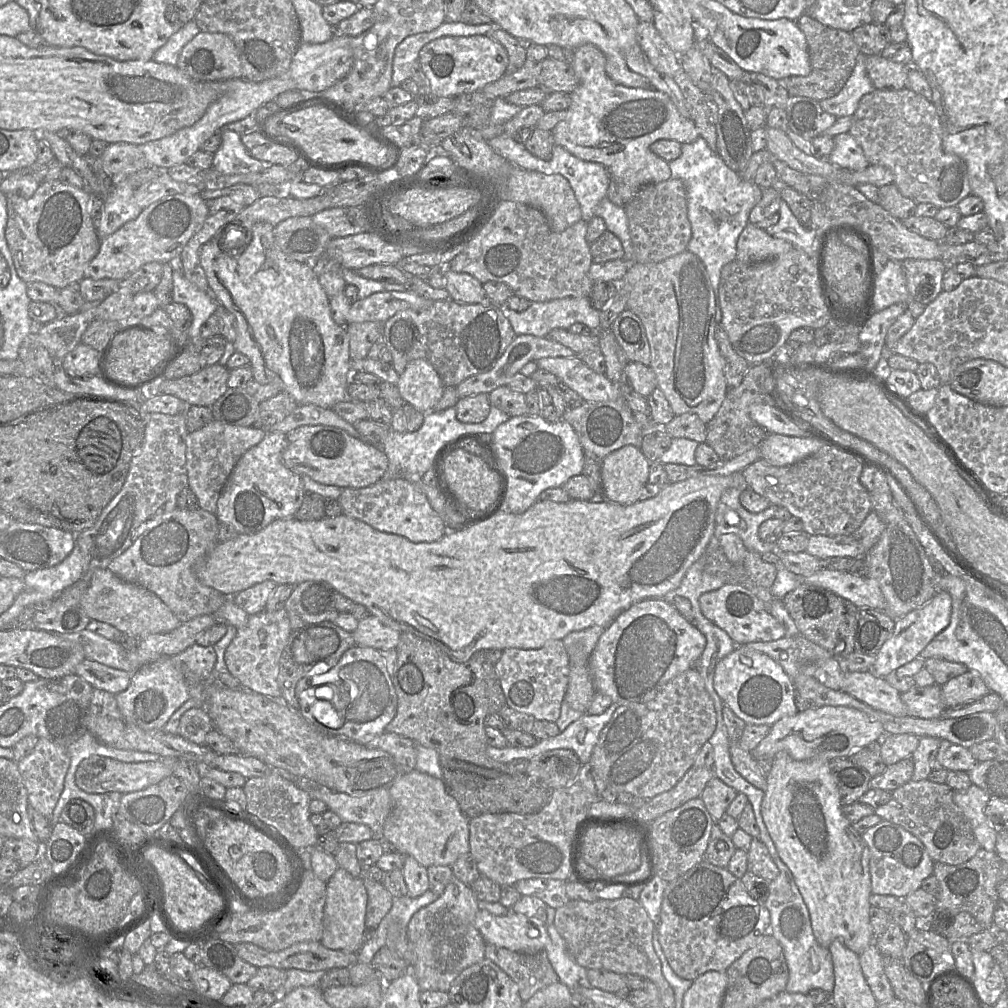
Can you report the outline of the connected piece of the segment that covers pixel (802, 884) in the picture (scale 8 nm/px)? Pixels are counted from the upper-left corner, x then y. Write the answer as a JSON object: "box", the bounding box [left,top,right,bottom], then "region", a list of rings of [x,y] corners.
{"box":[761,752,874,955],"region":[[[785,752],[777,753],[773,757],[773,765],[771,771],[766,776],[767,788],[764,792],[764,797],[761,804],[761,815],[766,829],[775,845],[778,856],[792,873],[794,881],[808,908],[811,918],[812,930],[816,941],[822,947],[828,949],[829,945],[834,940],[840,940],[847,948],[859,955],[870,945],[874,944],[874,933],[869,918],[869,909],[871,907],[869,903],[869,897],[872,894],[871,877],[869,871],[870,852],[867,844],[862,839],[862,836],[853,829],[852,824],[842,813],[843,806],[841,803],[840,793],[831,774],[829,762],[830,761],[819,760],[797,761],[792,759]]]}

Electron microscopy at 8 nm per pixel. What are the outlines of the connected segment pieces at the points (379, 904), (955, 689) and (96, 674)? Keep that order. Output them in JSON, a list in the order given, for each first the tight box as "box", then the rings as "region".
[{"box":[362,869,394,932],"region":[[[364,869],[362,879],[368,895],[365,925],[369,932],[375,930],[389,913],[394,897],[381,882],[365,876]]]},{"box":[941,670,991,707],"region":[[[968,670],[941,686],[941,697],[946,707],[967,703],[991,692],[980,675]]]},{"box":[75,659,131,695],"region":[[[84,659],[76,666],[75,674],[86,680],[94,689],[114,695],[126,690],[131,680],[131,673],[128,671],[88,659]]]}]

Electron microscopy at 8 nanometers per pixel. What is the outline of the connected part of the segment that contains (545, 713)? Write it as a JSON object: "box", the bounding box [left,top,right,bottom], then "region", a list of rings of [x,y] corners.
{"box":[495,640,570,720],"region":[[[562,640],[547,641],[541,648],[504,649],[495,669],[506,705],[518,712],[532,715],[536,720],[558,720],[570,672],[569,655]]]}

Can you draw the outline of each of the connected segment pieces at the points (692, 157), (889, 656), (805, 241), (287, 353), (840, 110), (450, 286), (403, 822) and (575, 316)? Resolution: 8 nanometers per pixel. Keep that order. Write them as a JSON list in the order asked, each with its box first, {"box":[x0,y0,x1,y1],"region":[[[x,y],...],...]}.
[{"box":[668,137,763,305],"region":[[[701,137],[681,144],[681,155],[668,164],[670,178],[682,180],[686,189],[692,231],[687,250],[703,262],[714,290],[715,305],[720,304],[718,288],[721,269],[736,259],[738,238],[749,223],[751,210],[761,200],[763,189],[731,170]]]},{"box":[871,591,951,677],"region":[[[938,591],[929,602],[897,620],[892,635],[876,654],[876,661],[871,667],[871,673],[874,676],[885,677],[919,656],[933,638],[948,626],[951,608],[950,594],[946,591]]]},{"box":[765,199,819,252],"region":[[[783,199],[780,202],[779,215],[778,222],[765,229],[769,235],[786,240],[795,248],[803,249],[806,252],[816,249],[819,238],[817,232],[811,227],[801,225]]]},{"box":[200,222,357,408],"region":[[[258,222],[252,228],[252,238],[248,241],[245,247],[241,247],[242,251],[237,255],[231,255],[233,250],[239,248],[233,247],[228,252],[224,251],[220,246],[220,241],[226,235],[228,230],[220,233],[219,241],[211,239],[202,245],[200,249],[200,264],[206,274],[208,285],[213,291],[214,296],[219,304],[223,305],[231,312],[237,323],[237,335],[233,342],[236,352],[242,353],[249,359],[249,367],[253,374],[253,379],[260,384],[274,384],[280,388],[280,391],[289,394],[298,405],[313,404],[323,408],[331,408],[338,402],[350,401],[347,387],[350,384],[350,378],[357,371],[350,368],[349,355],[349,336],[346,326],[342,327],[335,323],[331,317],[329,297],[322,288],[318,276],[314,273],[311,263],[302,263],[288,257],[277,246],[274,239],[274,226],[267,222]]]},{"box":[820,53,875,118],"region":[[[859,53],[855,67],[842,90],[835,96],[820,102],[822,109],[836,118],[852,116],[861,98],[875,90],[865,64],[866,55]]]},{"box":[444,267,486,303],"region":[[[449,267],[444,268],[445,289],[450,298],[458,303],[485,303],[486,294],[482,283],[468,273],[458,273]]]},{"box":[381,770,469,868],"region":[[[413,770],[409,773],[400,773],[388,787],[392,808],[384,823],[381,840],[392,843],[397,852],[414,857],[426,868],[452,866],[461,855],[469,853],[469,819],[462,813],[456,799],[448,794],[442,779]]]},{"box":[503,297,600,337],"region":[[[565,297],[547,302],[531,302],[522,312],[503,307],[503,313],[509,320],[516,335],[534,335],[547,337],[548,333],[556,328],[568,329],[574,323],[582,323],[597,332],[600,328],[600,310],[594,308],[589,297]]]}]

